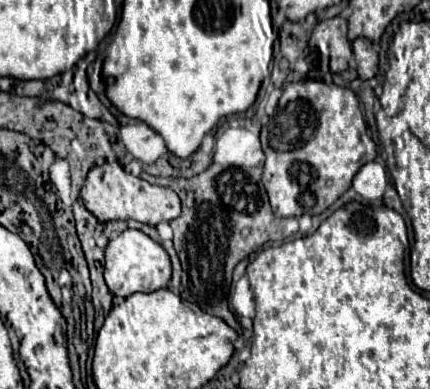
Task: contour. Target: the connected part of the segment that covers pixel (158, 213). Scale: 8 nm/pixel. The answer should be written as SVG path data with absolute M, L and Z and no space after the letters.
M106 161L100 167L92 167L82 185L80 197L84 207L100 221L136 219L146 225L158 225L160 221L172 221L180 215L180 199L170 187L150 185L148 181L124 171L118 161Z

